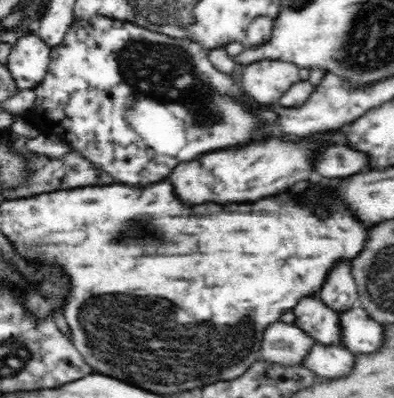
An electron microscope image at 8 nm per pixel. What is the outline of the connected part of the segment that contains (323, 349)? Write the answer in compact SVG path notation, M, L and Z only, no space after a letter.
M315 341L304 358L303 366L313 370L317 376L337 378L349 372L349 364L353 364L353 354L341 344L323 345Z

